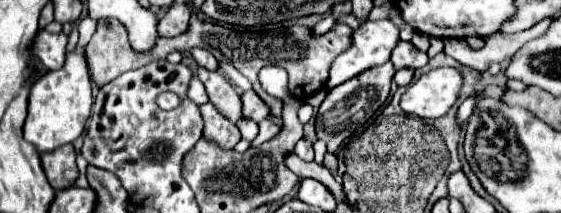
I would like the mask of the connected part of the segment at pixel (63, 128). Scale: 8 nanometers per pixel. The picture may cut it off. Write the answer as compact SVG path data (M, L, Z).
M86 16L82 18L80 42L74 54L66 54L66 64L60 70L48 72L44 78L34 82L28 96L28 116L24 122L24 138L38 148L38 152L54 152L56 148L74 142L84 130L86 120L90 116L90 108L94 104L92 84L88 76L88 66L84 60L84 46L90 42L92 34L96 32L98 20Z

